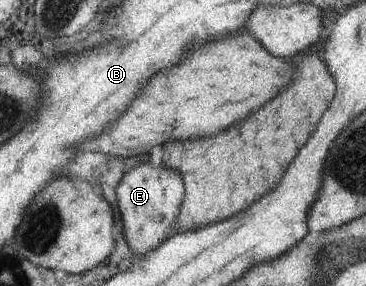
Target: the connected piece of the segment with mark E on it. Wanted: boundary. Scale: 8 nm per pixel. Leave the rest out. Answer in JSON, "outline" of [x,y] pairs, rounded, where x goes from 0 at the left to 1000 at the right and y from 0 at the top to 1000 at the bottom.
{"outline":[[[410,570],[383,573],[339,615],[320,654],[320,685],[322,731],[339,787],[336,829],[372,899],[399,899],[410,878],[432,871],[462,832],[454,808],[484,776],[492,752],[505,699],[505,640],[489,598],[462,594],[445,577],[426,587]]]}

